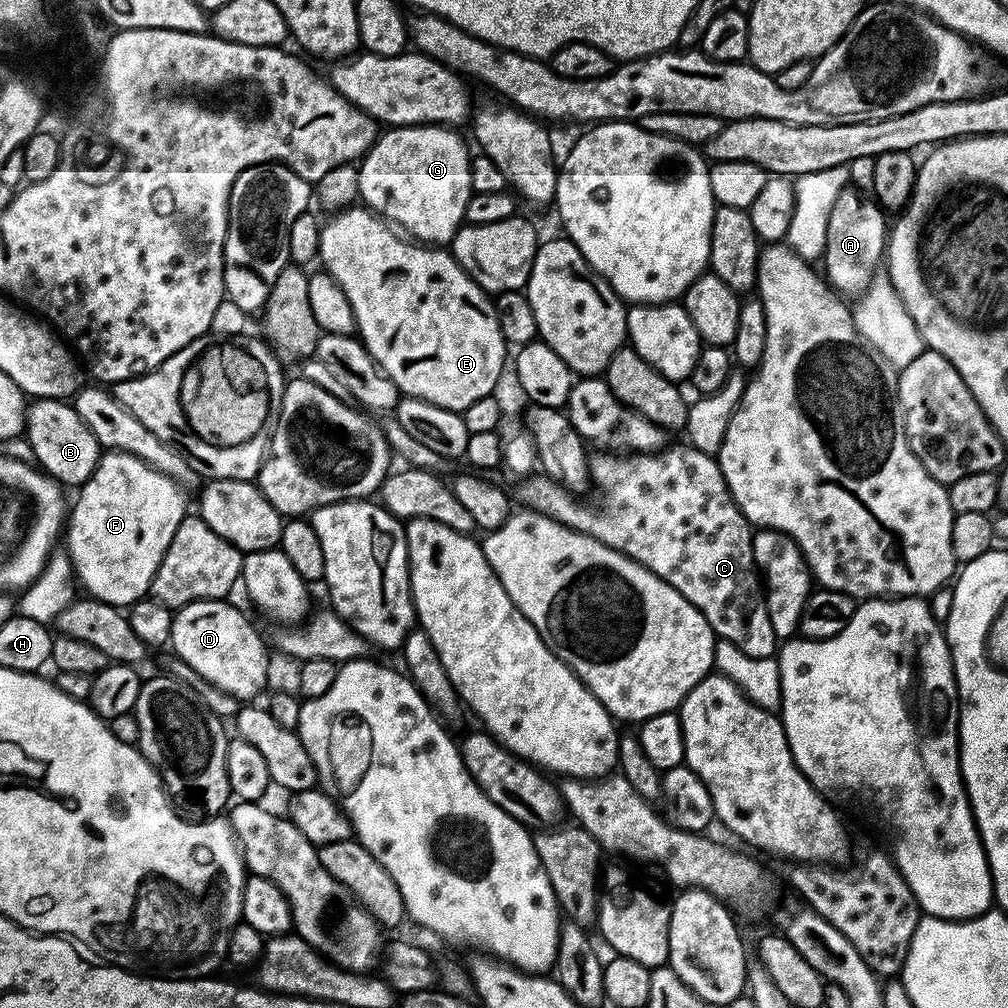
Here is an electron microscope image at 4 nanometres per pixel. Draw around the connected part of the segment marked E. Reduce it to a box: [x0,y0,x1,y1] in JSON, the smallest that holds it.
[319,206,506,414]

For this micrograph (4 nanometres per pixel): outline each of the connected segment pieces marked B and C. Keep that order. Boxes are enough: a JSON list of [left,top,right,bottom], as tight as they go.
[[26,399,102,485],[515,446,778,658]]

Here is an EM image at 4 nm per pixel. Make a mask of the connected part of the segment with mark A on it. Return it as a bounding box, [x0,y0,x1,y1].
[822,188,888,296]

